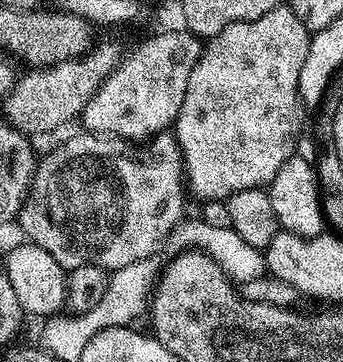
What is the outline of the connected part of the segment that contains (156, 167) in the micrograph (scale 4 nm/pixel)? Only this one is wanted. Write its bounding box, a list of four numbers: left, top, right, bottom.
[17,131,185,271]

